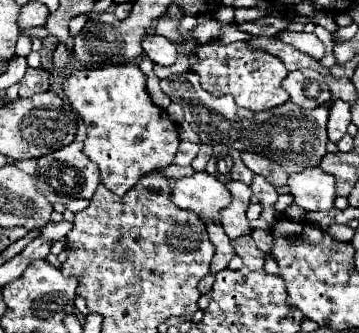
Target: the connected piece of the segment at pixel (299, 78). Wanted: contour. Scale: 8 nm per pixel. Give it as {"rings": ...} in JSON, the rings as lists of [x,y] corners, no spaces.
{"rings":[[[301,68],[301,70],[289,72],[287,78],[283,80],[283,88],[291,94],[291,100],[297,106],[307,110],[327,104],[331,98],[325,76],[321,76],[313,68]]]}

